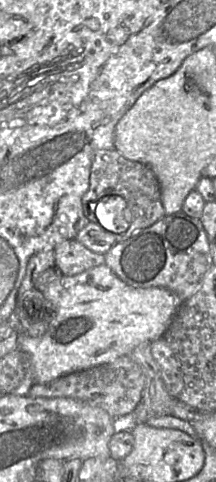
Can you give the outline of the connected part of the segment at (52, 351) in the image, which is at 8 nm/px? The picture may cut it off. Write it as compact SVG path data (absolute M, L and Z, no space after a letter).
M105 264L76 275L62 275L50 282L42 294L53 311L48 329L40 337L27 335L24 330L19 335L18 331L18 348L31 358L34 384L47 383L74 372L113 362L122 356L129 356L138 345L159 339L167 331L183 303L178 295L165 288L132 287L118 278Z

